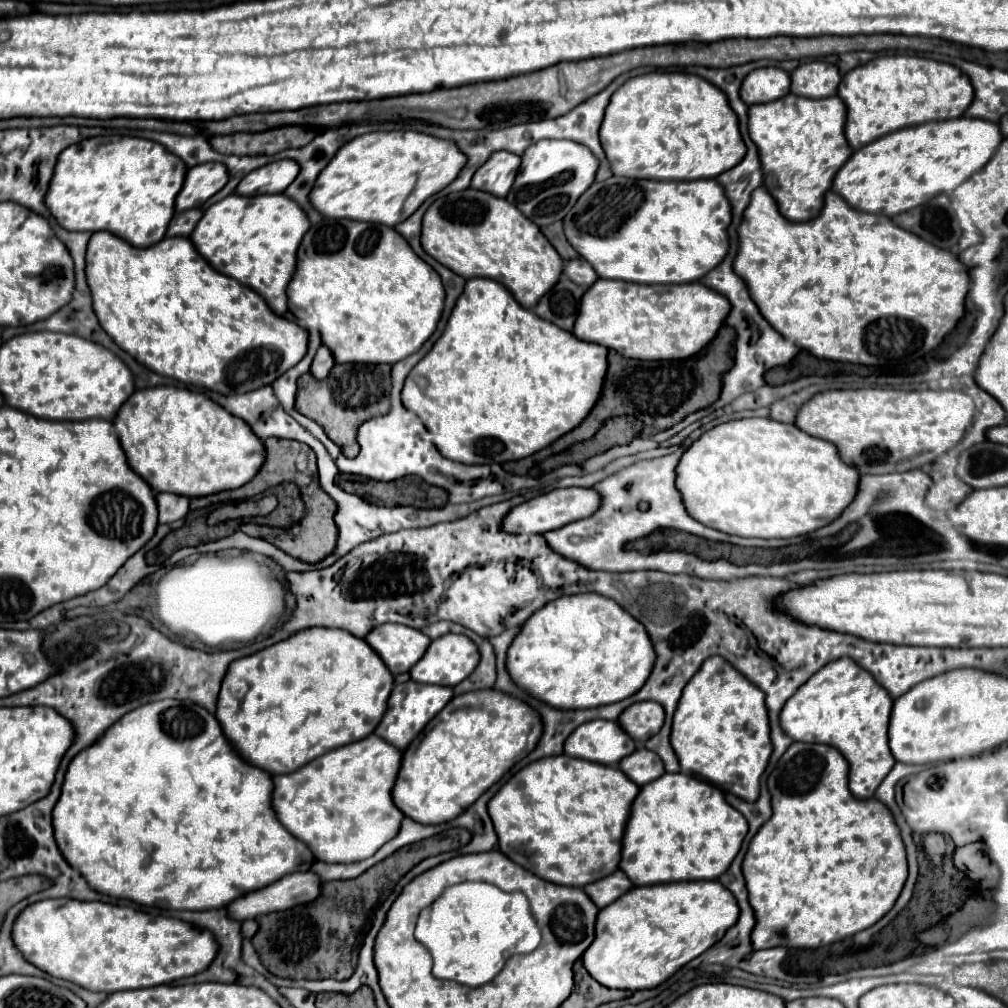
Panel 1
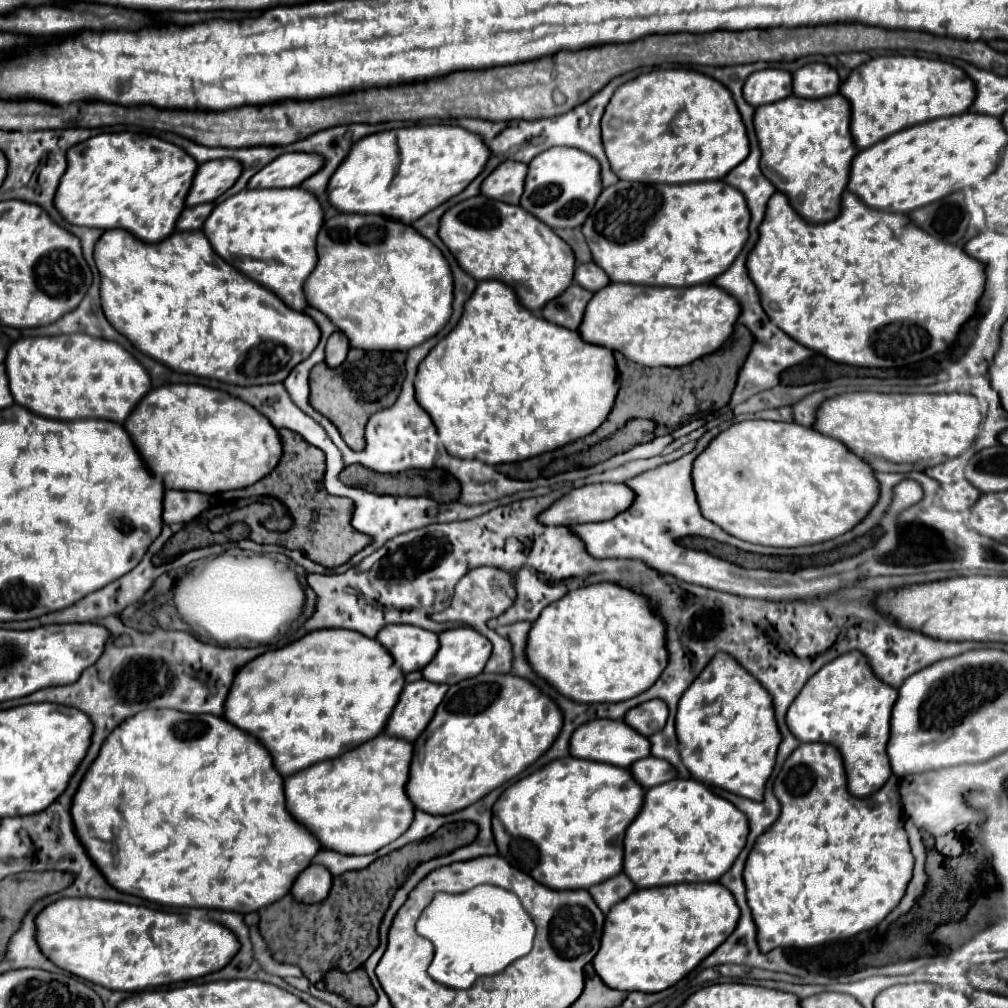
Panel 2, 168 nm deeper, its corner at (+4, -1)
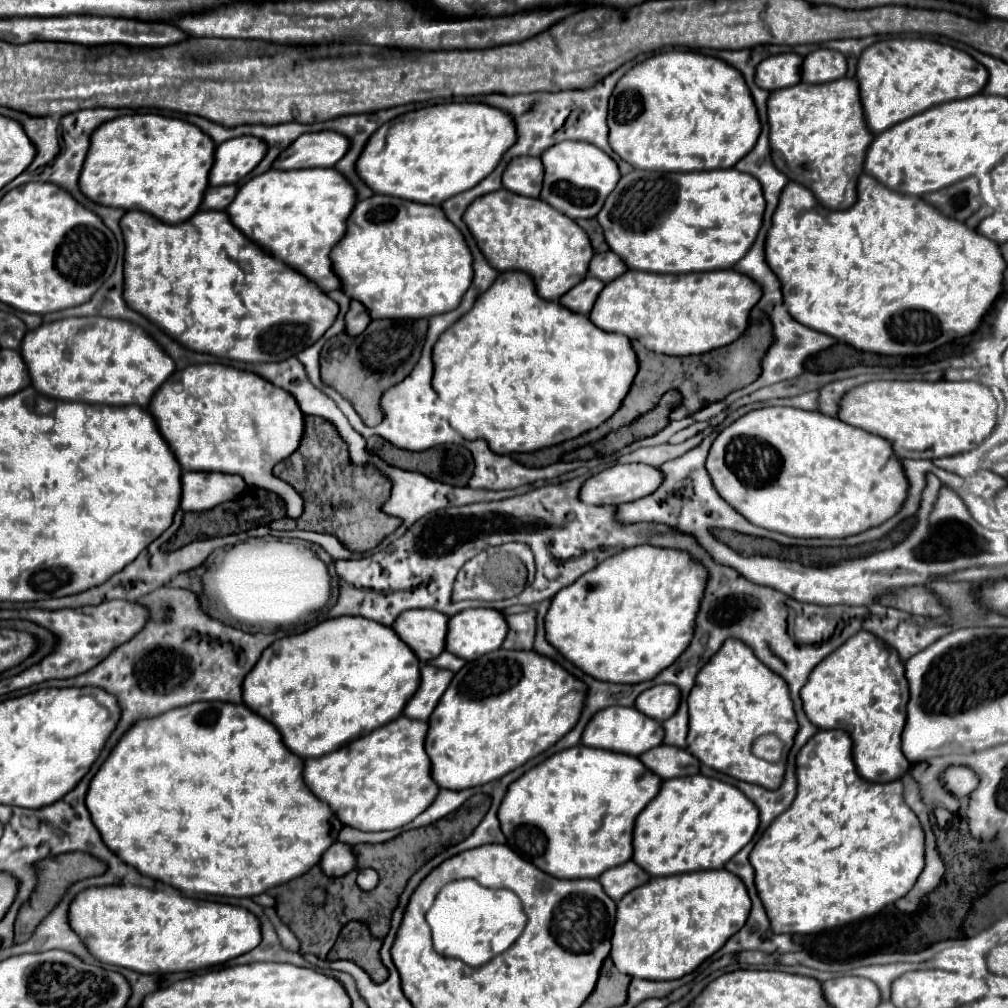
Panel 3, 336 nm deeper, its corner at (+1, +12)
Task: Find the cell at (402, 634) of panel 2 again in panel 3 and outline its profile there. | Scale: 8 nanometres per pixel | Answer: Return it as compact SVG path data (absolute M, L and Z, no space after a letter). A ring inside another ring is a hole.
M409 609L393 621L391 629L409 645L421 663L437 657L445 649L447 617L433 609Z

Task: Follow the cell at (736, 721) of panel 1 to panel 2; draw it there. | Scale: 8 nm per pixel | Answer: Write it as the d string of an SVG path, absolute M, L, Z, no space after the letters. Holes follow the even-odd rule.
M718 652L684 692L676 714L678 752L694 780L762 800L782 742L772 696L730 654Z

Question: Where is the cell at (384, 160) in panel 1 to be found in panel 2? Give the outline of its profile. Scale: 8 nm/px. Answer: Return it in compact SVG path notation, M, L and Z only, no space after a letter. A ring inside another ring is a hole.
M434 124L434 126L410 126L398 130L386 130L370 134L356 142L344 162L338 166L336 174L328 184L328 198L332 206L342 212L360 212L360 214L382 214L404 224L412 224L430 210L438 208L452 196L458 196L486 166L490 150L484 144L480 134L474 134L460 126Z

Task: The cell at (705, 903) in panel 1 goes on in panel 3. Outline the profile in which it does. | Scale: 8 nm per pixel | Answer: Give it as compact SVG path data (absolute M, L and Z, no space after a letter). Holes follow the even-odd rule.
M721 869L721 871L695 871L669 877L649 879L639 889L633 889L617 903L617 915L611 937L611 953L615 967L631 977L647 979L679 979L701 965L709 955L719 951L729 935L741 929L751 909L751 901L743 881Z

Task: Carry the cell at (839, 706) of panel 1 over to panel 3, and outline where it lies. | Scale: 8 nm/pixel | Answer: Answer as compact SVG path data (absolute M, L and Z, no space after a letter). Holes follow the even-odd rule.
M859 631L849 637L839 649L827 655L809 675L805 687L801 689L803 711L807 719L817 729L843 729L853 739L853 761L857 773L873 783L889 783L899 779L907 769L909 761L901 753L901 731L905 725L905 705L909 701L905 669L899 655L887 647L879 637L869 631Z

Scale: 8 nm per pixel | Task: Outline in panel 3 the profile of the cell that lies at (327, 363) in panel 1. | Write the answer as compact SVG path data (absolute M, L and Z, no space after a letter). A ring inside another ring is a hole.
M351 301L351 307L349 307L347 315L345 315L345 333L351 335L351 337L357 335L369 325L369 321L371 319L369 319L367 309L359 301Z

